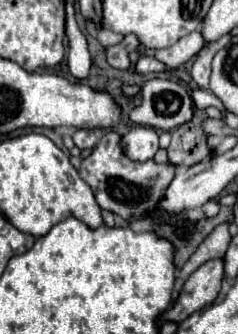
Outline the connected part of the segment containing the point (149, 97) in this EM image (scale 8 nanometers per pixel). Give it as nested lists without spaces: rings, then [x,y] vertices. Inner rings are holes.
[[[154,77],[154,79],[148,79],[144,85],[142,85],[142,103],[138,107],[132,109],[130,113],[130,119],[132,123],[136,125],[150,125],[150,127],[156,127],[156,129],[164,129],[164,131],[170,131],[174,127],[180,127],[182,123],[190,121],[194,115],[194,101],[190,97],[190,93],[176,81],[170,81],[170,79],[160,79],[160,77]],[[170,91],[174,95],[172,101],[164,101],[164,93]]]

